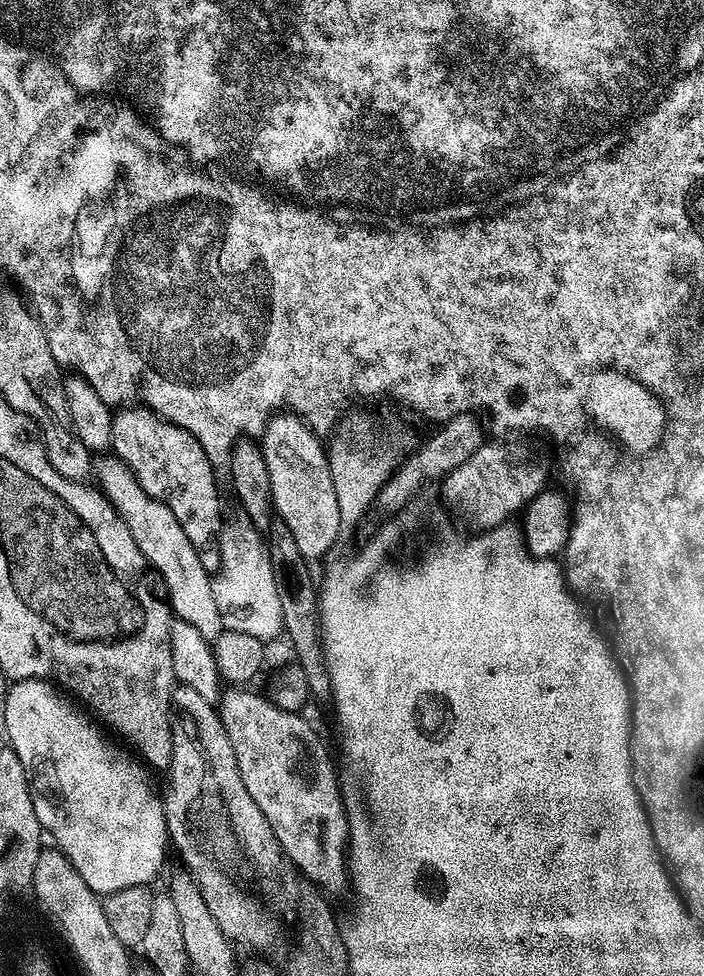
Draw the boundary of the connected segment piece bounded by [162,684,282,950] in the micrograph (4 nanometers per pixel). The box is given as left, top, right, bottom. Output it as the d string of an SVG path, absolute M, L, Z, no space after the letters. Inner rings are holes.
M180 684L172 691L172 710L172 767L166 772L168 793L165 791L162 796L171 847L184 859L183 867L196 880L222 934L241 949L264 950L279 934L282 922L277 904L282 896L280 843L270 830L270 822L266 822L254 798L250 798L242 774L238 774L238 758L234 758L234 746L226 738L217 705L190 690L190 686Z

